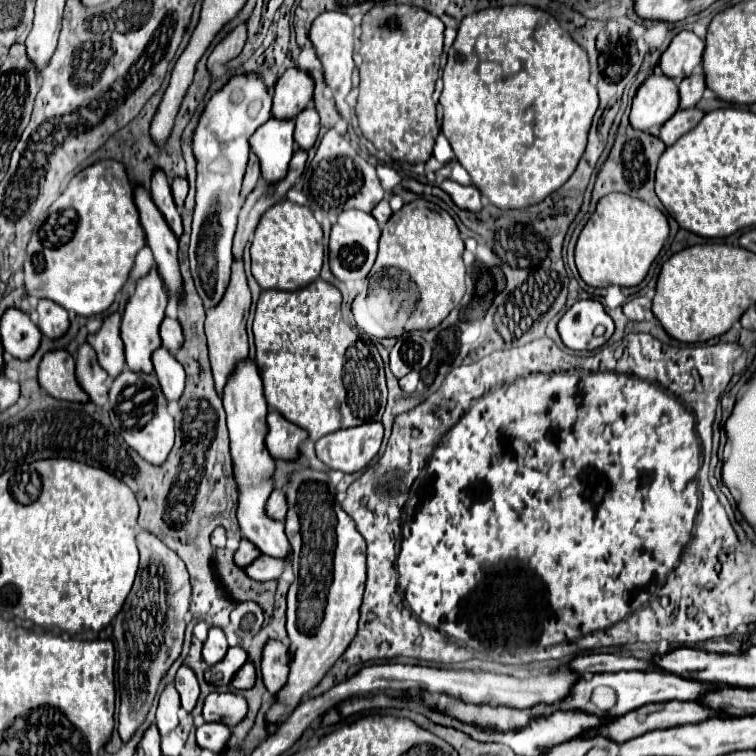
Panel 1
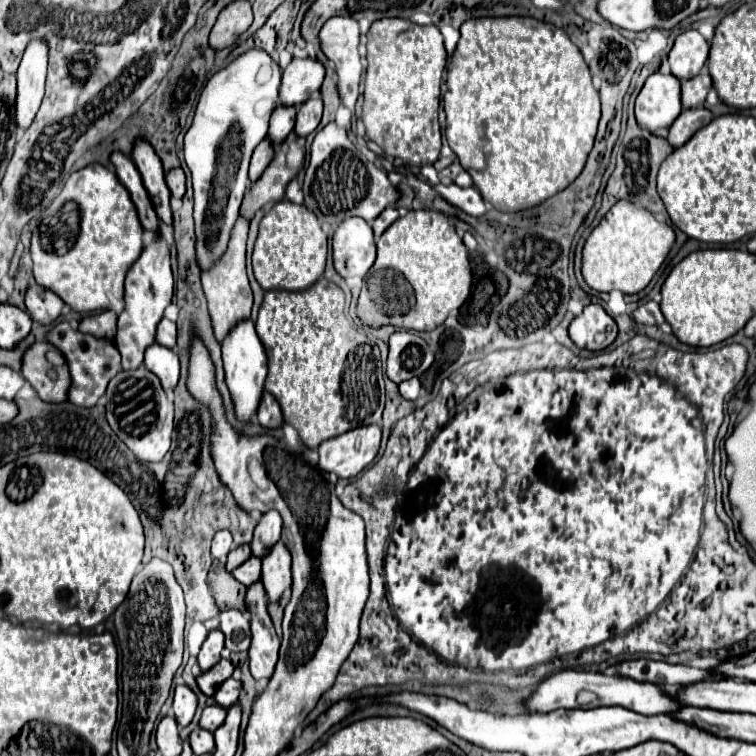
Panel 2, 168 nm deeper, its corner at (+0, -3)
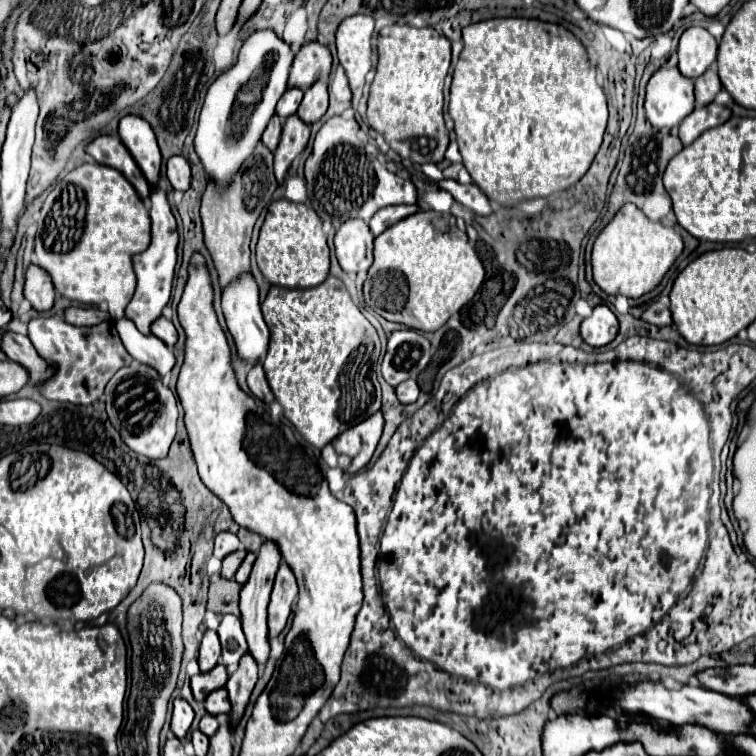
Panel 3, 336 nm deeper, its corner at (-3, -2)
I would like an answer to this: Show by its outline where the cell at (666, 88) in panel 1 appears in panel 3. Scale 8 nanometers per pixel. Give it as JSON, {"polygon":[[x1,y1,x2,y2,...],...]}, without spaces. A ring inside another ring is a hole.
{"polygon":[[658,68,648,80,644,110,652,126,674,128,694,108,694,84,674,68]]}

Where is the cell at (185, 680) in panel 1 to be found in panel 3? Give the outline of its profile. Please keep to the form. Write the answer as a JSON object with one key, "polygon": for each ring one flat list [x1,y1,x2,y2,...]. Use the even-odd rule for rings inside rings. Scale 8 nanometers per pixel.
{"polygon":[[174,700,174,712,172,712,170,730,178,740,184,740,192,720,194,720,194,710,190,708,190,704,186,700]]}

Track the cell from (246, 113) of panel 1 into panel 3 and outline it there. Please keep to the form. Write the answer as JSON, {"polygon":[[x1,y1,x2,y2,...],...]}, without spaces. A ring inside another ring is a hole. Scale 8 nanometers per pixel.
{"polygon":[[256,30,244,40,236,64,218,76,208,88,194,146,206,174,218,182,218,186,226,188,240,170,242,162,252,156,256,142,274,114,276,102,288,88,292,60,294,52,290,44,278,38,274,30]]}

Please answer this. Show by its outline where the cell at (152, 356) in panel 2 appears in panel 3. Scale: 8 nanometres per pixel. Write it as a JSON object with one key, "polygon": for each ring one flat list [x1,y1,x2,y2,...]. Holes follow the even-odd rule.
{"polygon":[[122,318,120,322,116,322,116,330,118,330,120,340,126,346,128,354,134,360,138,360,138,362,142,362,146,366,152,366,160,376,164,376,164,374,168,374,172,370,174,354,156,336,140,334,136,330,134,322,128,320,128,318]]}

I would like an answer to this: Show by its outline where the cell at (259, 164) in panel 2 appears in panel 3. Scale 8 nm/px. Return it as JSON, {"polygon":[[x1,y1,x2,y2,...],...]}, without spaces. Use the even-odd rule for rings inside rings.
{"polygon":[[278,114,272,116,272,122,268,122,264,134,262,134,262,142,270,148,270,150,276,150,278,142,280,142,280,132,282,132,282,122,278,118]]}

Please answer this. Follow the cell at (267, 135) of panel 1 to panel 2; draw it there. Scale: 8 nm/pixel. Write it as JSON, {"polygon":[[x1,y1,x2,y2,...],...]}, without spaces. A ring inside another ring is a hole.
{"polygon":[[279,105,271,119,269,119,269,129,267,129,267,139,273,141,275,145,283,143,283,139,293,131,295,127,295,117,297,117,297,111,295,107,283,107]]}

